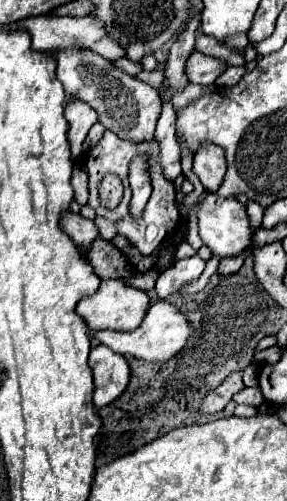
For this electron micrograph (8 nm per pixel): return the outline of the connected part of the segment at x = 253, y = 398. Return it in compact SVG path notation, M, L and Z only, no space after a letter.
M251 386L251 388L243 388L235 398L233 398L237 404L251 404L251 406L261 406L263 404L263 394L257 386Z

